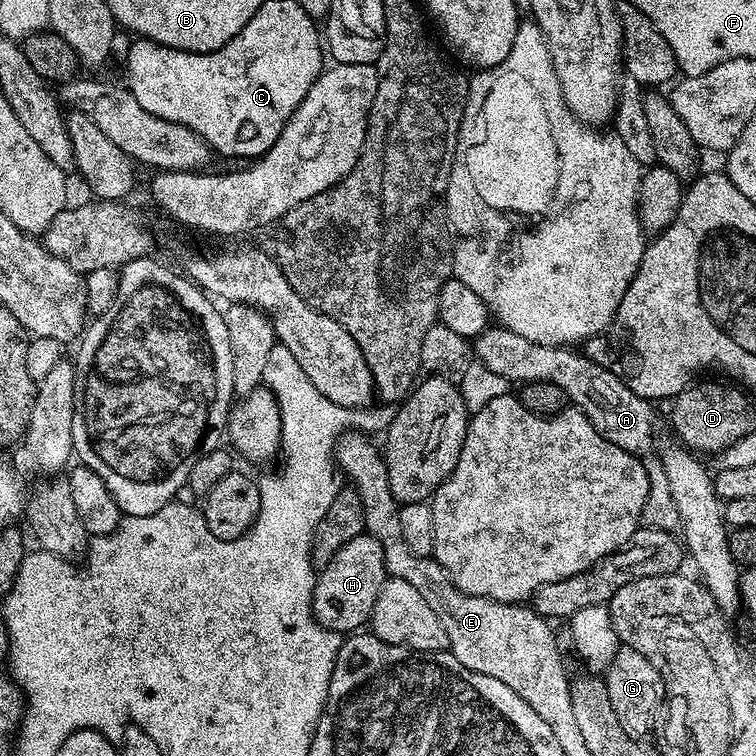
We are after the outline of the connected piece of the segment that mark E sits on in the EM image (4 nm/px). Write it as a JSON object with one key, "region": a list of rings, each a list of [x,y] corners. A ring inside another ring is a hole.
{"region":[[[358,431],[341,436],[336,442],[334,459],[337,469],[343,475],[345,472],[352,479],[351,487],[362,502],[364,532],[373,536],[378,546],[382,546],[382,558],[386,562],[388,575],[402,578],[402,582],[410,582],[410,586],[414,586],[414,590],[418,590],[418,594],[426,598],[430,610],[434,610],[442,626],[446,626],[448,651],[454,658],[458,658],[458,662],[462,662],[462,666],[466,666],[466,670],[474,670],[478,674],[498,678],[498,682],[510,686],[510,690],[514,690],[514,694],[525,700],[538,715],[540,715],[540,704],[536,704],[536,700],[544,700],[544,704],[548,704],[548,700],[552,700],[552,704],[556,704],[556,700],[564,700],[564,685],[570,682],[570,678],[569,675],[564,674],[564,666],[560,662],[559,654],[556,653],[556,636],[548,625],[551,623],[545,617],[539,616],[530,606],[520,602],[501,604],[498,600],[487,600],[484,596],[467,596],[465,592],[452,585],[446,570],[434,558],[416,556],[414,550],[410,550],[410,546],[406,546],[406,541],[402,539],[402,525],[398,523],[400,505],[390,494],[381,449],[377,445],[375,448],[368,440],[371,439],[365,433]]]}

